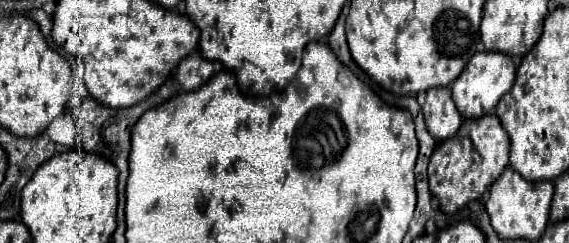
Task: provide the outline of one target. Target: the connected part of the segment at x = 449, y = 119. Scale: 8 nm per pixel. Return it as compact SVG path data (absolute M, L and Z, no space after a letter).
M448 87L428 89L428 97L426 97L426 105L422 107L422 113L428 131L432 131L432 137L436 141L450 139L460 129L462 117L452 101Z

